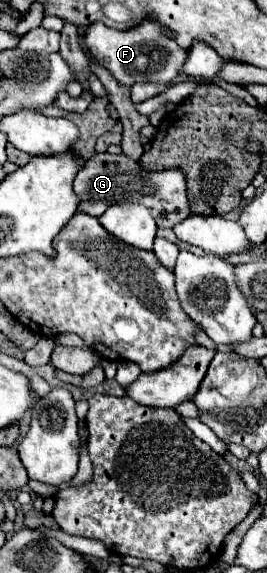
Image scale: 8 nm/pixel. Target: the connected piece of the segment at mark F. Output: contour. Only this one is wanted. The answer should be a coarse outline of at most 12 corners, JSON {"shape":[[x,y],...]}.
{"shape":[[152,17],[92,23],[90,53],[122,83],[170,83],[188,49]]}

